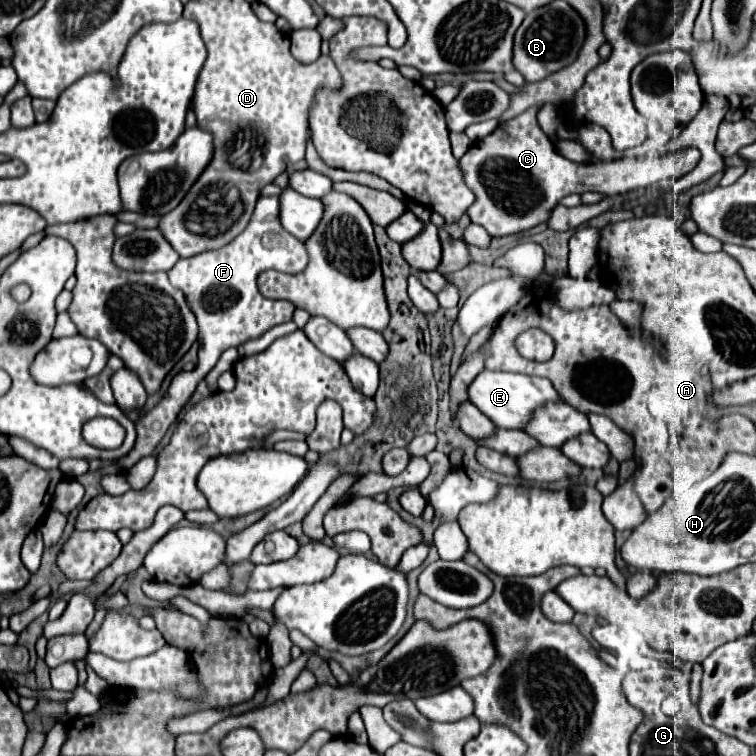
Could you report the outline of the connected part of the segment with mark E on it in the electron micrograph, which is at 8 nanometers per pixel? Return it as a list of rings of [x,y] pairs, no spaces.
[[[482,371],[470,383],[468,397],[492,423],[496,423],[496,427],[520,429],[520,431],[524,431],[530,425],[536,409],[540,409],[546,403],[560,401],[560,395],[556,393],[556,389],[548,379],[520,375],[520,373],[504,373],[504,371]]]

